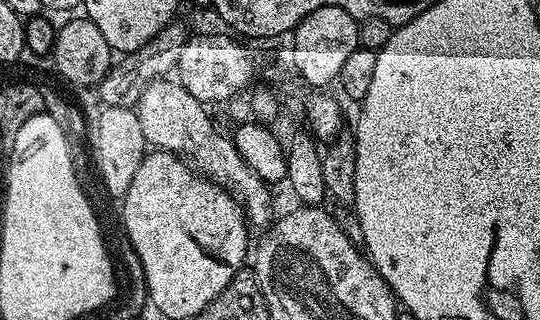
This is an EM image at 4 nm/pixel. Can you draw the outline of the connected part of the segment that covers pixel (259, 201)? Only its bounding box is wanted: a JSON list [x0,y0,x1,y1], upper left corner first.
[136,79,271,226]

